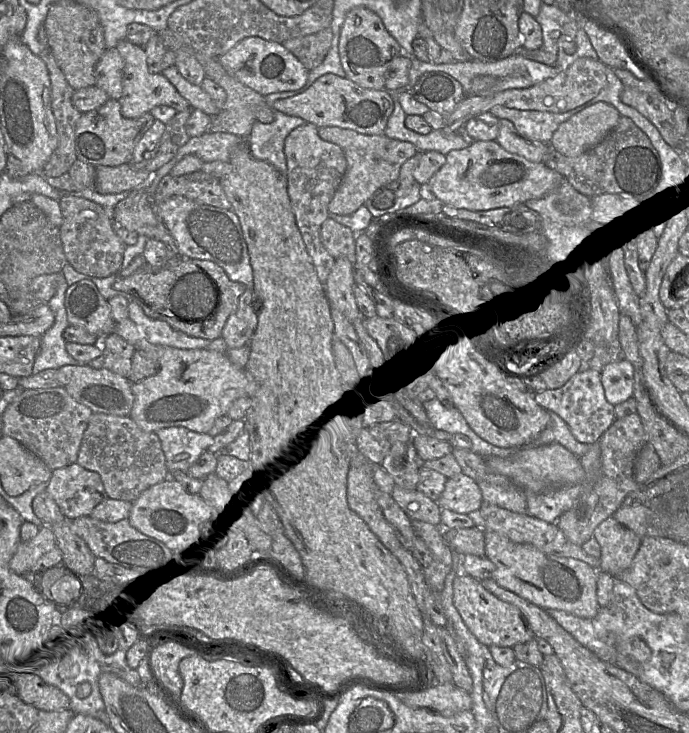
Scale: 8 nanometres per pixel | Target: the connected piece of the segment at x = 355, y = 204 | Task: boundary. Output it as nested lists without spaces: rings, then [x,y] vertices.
[[[320,127],[321,139],[337,144],[346,157],[346,171],[332,200],[328,205],[329,214],[349,216],[355,213],[382,186],[395,181],[401,166],[412,158],[418,149],[414,144],[382,135],[366,135],[340,127]]]

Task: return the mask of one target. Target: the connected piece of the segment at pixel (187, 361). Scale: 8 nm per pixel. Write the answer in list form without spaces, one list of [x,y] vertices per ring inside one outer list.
[[[130,319],[116,323],[114,332],[125,341],[155,355],[160,370],[140,382],[132,383],[134,403],[130,417],[145,432],[161,428],[185,427],[208,433],[220,416],[227,415],[232,403],[243,396],[256,392],[256,384],[245,369],[236,367],[226,354],[208,349],[178,349],[149,343]]]

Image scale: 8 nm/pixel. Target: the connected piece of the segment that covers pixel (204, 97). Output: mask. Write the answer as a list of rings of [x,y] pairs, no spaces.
[[[175,65],[161,71],[179,94],[185,98],[192,109],[199,109],[213,117],[219,113],[219,108],[211,96],[200,85],[191,84],[179,73]]]

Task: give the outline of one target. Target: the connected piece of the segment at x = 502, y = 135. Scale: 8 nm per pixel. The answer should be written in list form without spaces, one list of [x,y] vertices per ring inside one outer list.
[[[500,119],[496,141],[508,152],[518,154],[532,162],[545,163],[547,144],[533,140],[517,131],[507,119]]]

